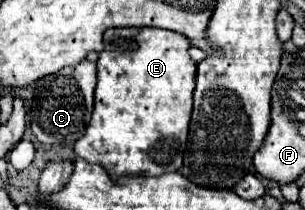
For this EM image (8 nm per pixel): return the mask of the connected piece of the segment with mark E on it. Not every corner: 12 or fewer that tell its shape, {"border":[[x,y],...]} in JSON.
{"border":[[175,31],[105,33],[75,153],[179,171],[195,89]]}

